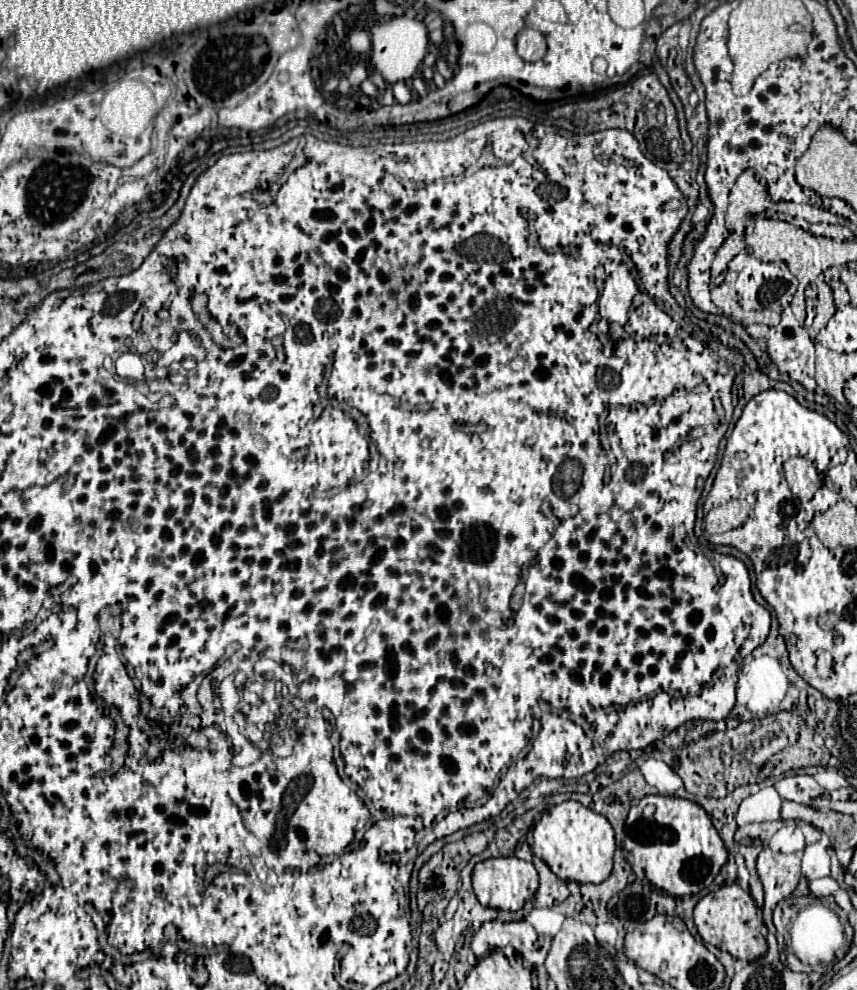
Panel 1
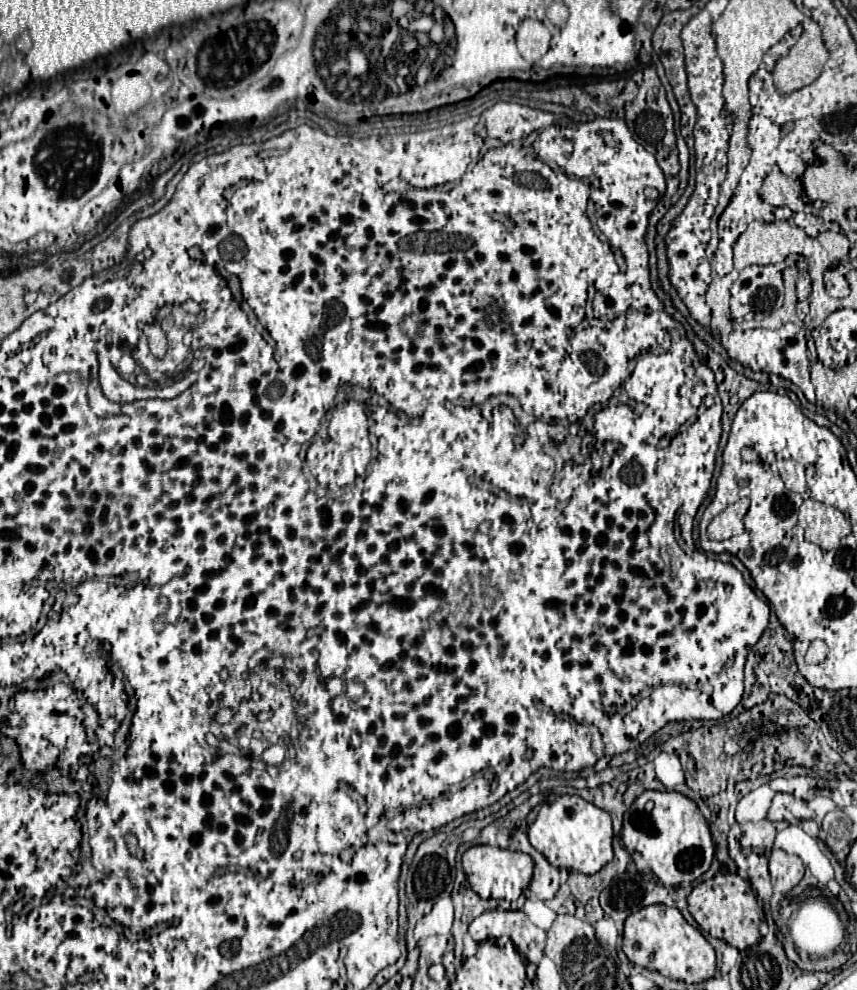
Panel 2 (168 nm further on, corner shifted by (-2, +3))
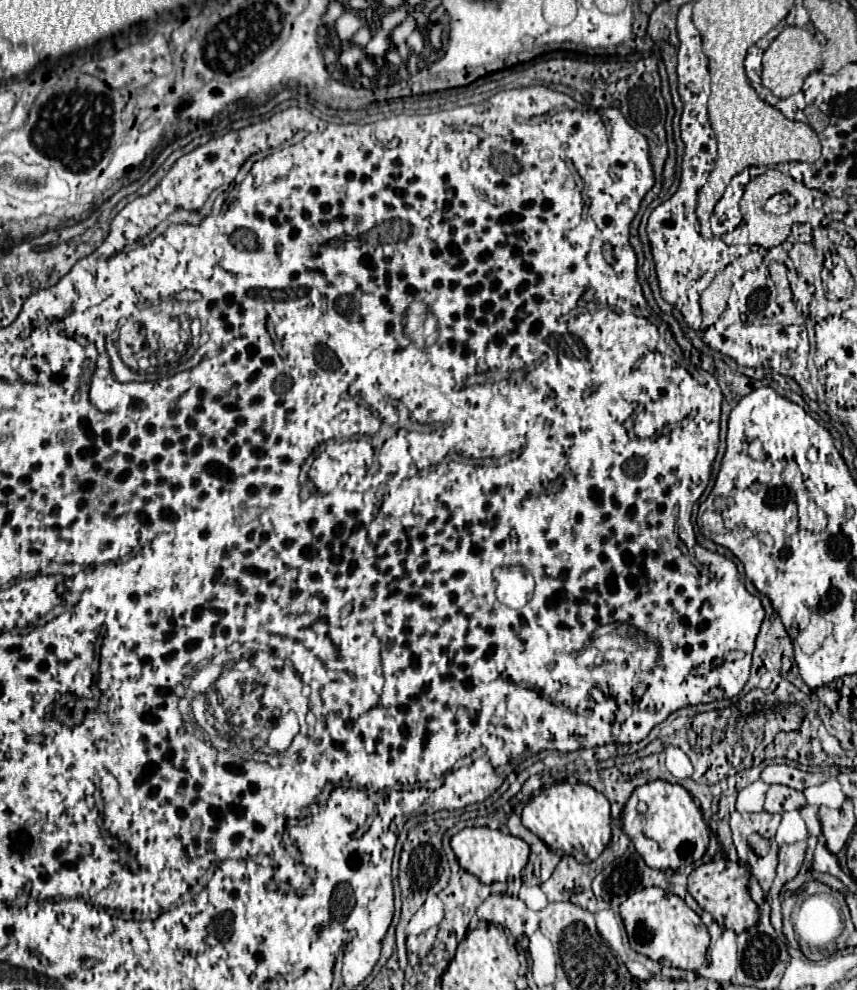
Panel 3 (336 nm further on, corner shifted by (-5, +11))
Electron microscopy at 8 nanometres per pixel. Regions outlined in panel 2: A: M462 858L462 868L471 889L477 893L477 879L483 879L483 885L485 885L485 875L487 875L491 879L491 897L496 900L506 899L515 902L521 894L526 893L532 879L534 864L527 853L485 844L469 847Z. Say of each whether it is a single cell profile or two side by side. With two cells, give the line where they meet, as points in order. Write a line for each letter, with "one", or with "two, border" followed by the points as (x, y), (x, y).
A: one

